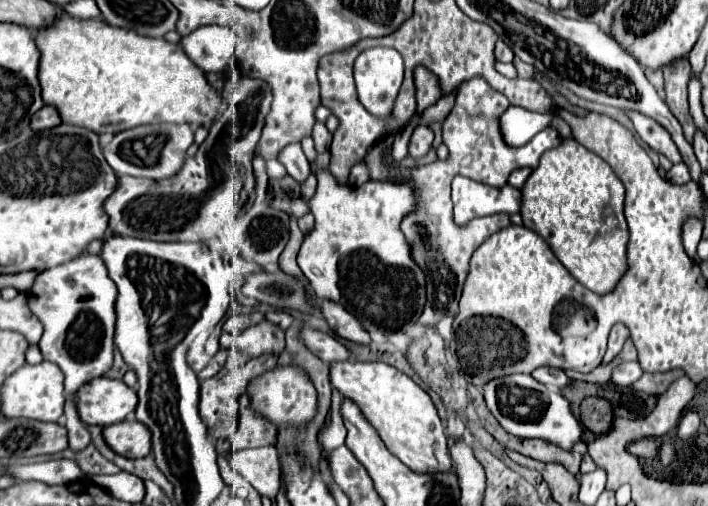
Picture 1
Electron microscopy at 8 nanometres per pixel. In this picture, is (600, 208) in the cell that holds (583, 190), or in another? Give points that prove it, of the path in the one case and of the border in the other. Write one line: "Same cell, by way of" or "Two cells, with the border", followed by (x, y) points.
Same cell, by way of (595, 195)

